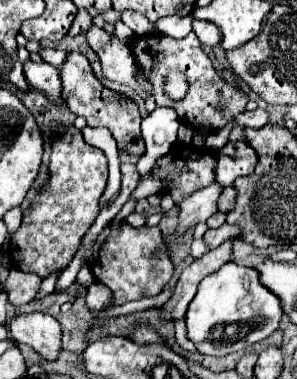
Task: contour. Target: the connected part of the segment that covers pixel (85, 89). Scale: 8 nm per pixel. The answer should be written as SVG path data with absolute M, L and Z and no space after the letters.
M68 53L66 61L60 67L60 81L62 81L62 97L74 115L82 115L88 127L106 127L118 141L118 149L122 149L124 153L130 153L136 159L144 155L144 141L140 135L142 117L138 113L138 105L126 99L124 95L118 95L102 87L100 81L94 77L88 59L82 53Z

